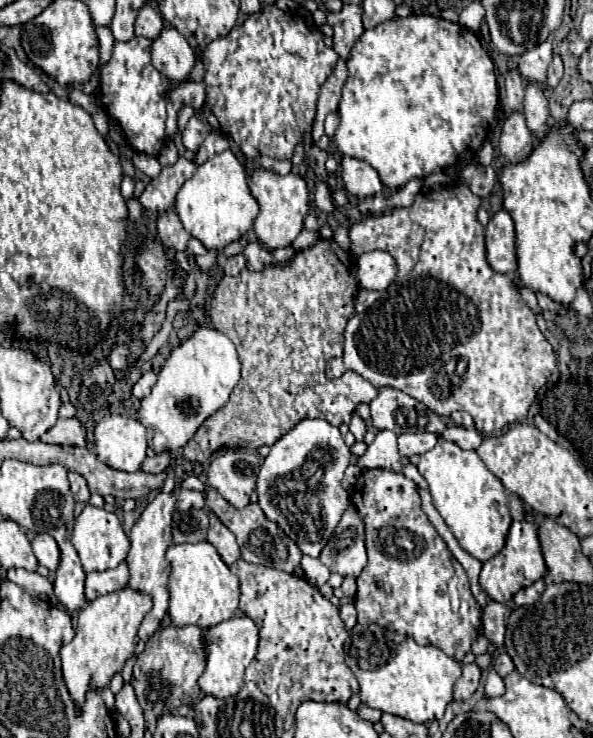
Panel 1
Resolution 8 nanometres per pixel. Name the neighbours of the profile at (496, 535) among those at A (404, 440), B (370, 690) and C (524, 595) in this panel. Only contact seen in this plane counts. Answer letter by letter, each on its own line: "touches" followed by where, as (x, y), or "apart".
A: touches (431, 448)
B: apart
C: apart

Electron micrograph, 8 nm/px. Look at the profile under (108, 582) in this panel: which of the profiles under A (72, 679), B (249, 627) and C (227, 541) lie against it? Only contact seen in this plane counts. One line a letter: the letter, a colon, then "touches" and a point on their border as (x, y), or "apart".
A: touches (106, 593)
B: apart
C: apart

